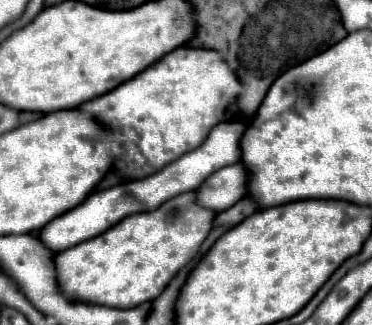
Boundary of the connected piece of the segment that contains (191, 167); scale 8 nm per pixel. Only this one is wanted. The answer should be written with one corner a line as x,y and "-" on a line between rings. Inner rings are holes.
238,121
218,123
210,131
210,137
206,137
206,141
198,149
194,149
194,151
186,153
186,157
180,157
178,161
166,165
162,171
158,171
150,177
144,177
144,179
128,181
128,183
92,193
80,205
76,205
70,211
54,217
50,223
46,223
40,229
40,241
50,251
60,253
64,249
70,249
82,241
88,241
88,239
104,233
106,229
110,229
112,225
116,225
118,221
122,221
128,215
142,213
142,211
154,211
162,203
166,203
168,199
196,189
210,173
240,161
240,137
242,137
244,129
246,129
244,123
238,123

